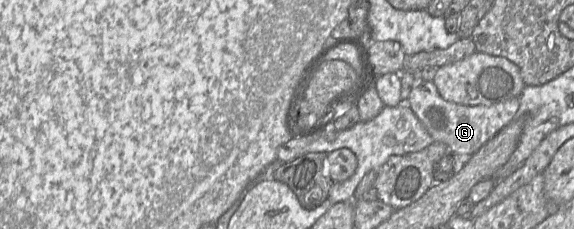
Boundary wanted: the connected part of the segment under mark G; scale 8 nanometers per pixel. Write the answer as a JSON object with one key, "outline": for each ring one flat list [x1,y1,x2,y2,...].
{"outline":[[415,77,407,104,434,141,448,146,459,158,470,158,514,119,519,99,511,98,493,105,465,106,446,101,432,81]]}

